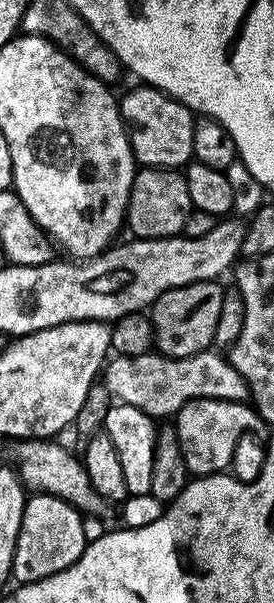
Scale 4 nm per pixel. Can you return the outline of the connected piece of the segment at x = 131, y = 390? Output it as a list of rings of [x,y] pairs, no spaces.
[[[150,352],[138,358],[113,356],[103,370],[103,383],[117,402],[126,402],[143,412],[160,416],[176,415],[177,411],[195,398],[225,398],[228,402],[245,402],[249,389],[235,372],[228,357],[217,352],[192,354],[190,358],[166,358],[164,354]]]

